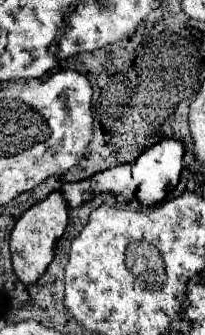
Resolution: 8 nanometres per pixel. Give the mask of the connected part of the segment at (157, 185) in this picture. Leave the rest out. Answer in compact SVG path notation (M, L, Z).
M164 139L136 159L134 169L140 177L136 199L142 205L162 201L178 185L184 151L186 147L180 139Z

